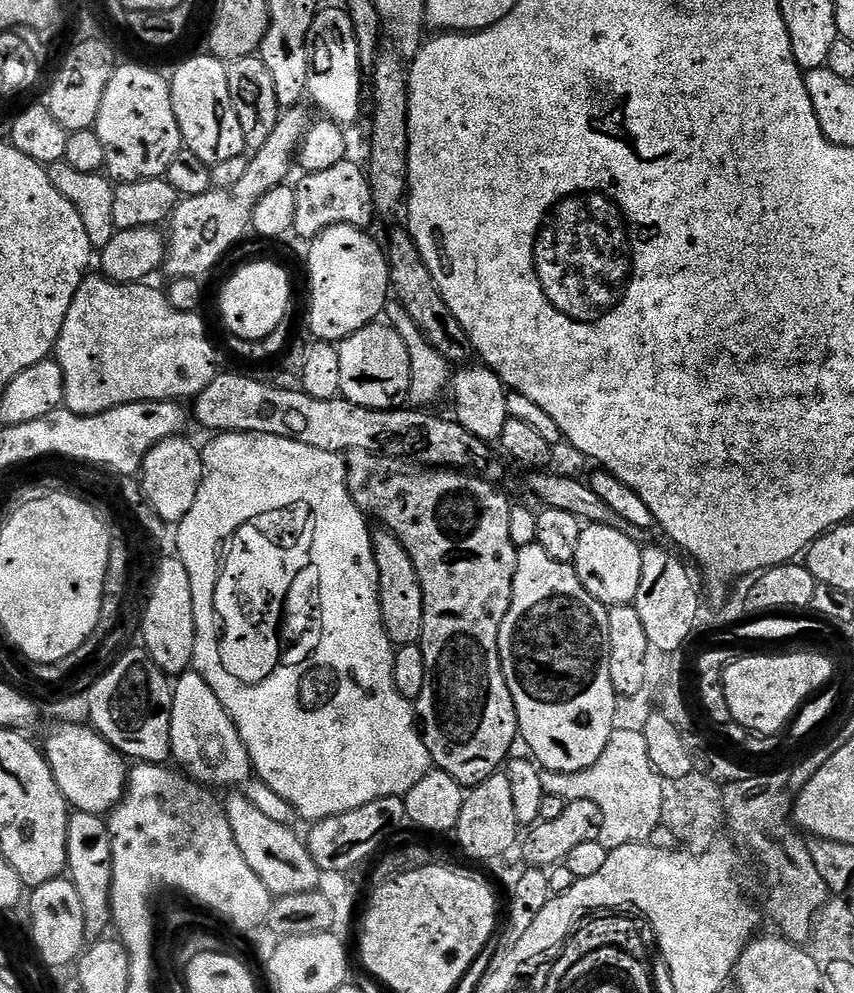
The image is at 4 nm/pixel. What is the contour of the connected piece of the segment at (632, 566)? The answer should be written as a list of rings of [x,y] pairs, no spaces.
[[[597,524],[585,526],[582,538],[578,538],[578,554],[574,561],[576,573],[588,593],[605,606],[631,604],[638,594],[642,578],[642,548],[632,538],[627,532],[610,530],[610,526]]]

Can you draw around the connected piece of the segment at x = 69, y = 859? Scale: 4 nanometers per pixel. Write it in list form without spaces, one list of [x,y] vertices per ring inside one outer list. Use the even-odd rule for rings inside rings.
[[[73,811],[66,826],[66,869],[67,879],[72,881],[74,890],[78,890],[78,899],[82,902],[84,934],[89,941],[95,942],[109,931],[112,922],[110,904],[110,886],[112,885],[112,851],[110,850],[110,832],[107,819],[103,815],[95,816],[89,812]]]

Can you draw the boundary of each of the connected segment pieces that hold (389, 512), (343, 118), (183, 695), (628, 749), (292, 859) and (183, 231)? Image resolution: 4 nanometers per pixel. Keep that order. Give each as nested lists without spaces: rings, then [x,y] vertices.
[[[354,450],[346,456],[348,493],[354,498],[354,502],[373,521],[381,520],[387,531],[393,532],[402,542],[406,554],[416,567],[416,573],[422,586],[422,598],[424,609],[422,610],[422,634],[420,635],[420,663],[424,666],[424,681],[422,682],[422,694],[414,701],[420,736],[424,740],[426,750],[431,756],[433,765],[444,773],[450,774],[461,787],[473,788],[479,785],[509,759],[508,751],[512,743],[517,743],[520,727],[514,710],[514,698],[510,698],[510,686],[506,686],[506,678],[502,674],[502,662],[498,654],[498,634],[502,630],[502,618],[506,618],[506,610],[510,610],[512,591],[514,590],[514,574],[516,573],[516,554],[518,549],[514,542],[510,542],[510,510],[512,504],[502,493],[496,489],[497,485],[483,476],[469,474],[464,470],[445,470],[439,466],[421,466],[416,462],[409,462],[404,458],[394,456],[380,456],[377,452],[366,450]]]
[[[321,7],[314,18],[312,33],[308,35],[308,95],[321,108],[323,115],[337,124],[347,125],[347,120],[360,116],[360,55],[358,38],[354,38],[352,23],[343,7]]]
[[[185,670],[175,677],[170,714],[170,742],[173,761],[185,775],[208,788],[242,786],[253,777],[251,756],[214,690],[195,670]]]
[[[618,726],[611,732],[602,758],[585,772],[541,771],[542,790],[545,795],[557,795],[564,801],[592,800],[604,815],[604,835],[609,849],[624,844],[647,842],[650,832],[662,814],[662,790],[665,779],[650,762],[646,738],[641,729]]]
[[[238,794],[232,801],[227,801],[226,808],[234,838],[246,862],[250,862],[250,870],[262,878],[273,897],[311,892],[319,885],[316,883],[322,879],[322,873],[313,862],[307,843],[303,839],[296,840],[289,825],[270,821],[262,811],[252,807],[251,801],[244,794]]]
[[[304,106],[283,109],[274,130],[270,133],[270,138],[266,138],[263,146],[251,153],[244,177],[235,186],[212,188],[206,194],[186,196],[177,203],[176,209],[173,210],[166,224],[166,251],[162,268],[165,273],[169,272],[169,277],[194,276],[204,278],[204,275],[243,238],[244,231],[246,233],[249,231],[252,211],[254,206],[258,206],[258,198],[262,198],[262,194],[274,190],[274,186],[285,183],[289,179],[288,175],[291,174],[292,168],[294,172],[296,153],[300,151],[300,143],[306,134],[306,130],[313,123],[313,117],[308,117],[308,112]]]

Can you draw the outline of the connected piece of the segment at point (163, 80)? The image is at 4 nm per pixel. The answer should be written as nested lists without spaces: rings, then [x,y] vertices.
[[[121,63],[110,78],[110,86],[106,86],[106,94],[102,94],[102,106],[98,110],[95,132],[102,142],[102,150],[106,150],[103,171],[113,181],[125,184],[139,180],[159,180],[164,177],[174,154],[182,147],[178,118],[174,118],[172,105],[172,85],[169,77],[144,64]]]

